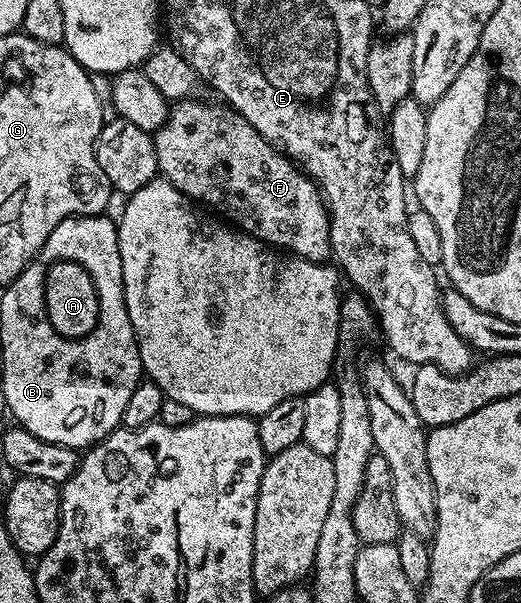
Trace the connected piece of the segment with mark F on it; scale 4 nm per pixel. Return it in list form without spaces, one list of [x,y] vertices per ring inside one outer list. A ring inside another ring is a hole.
[[[203,99],[174,102],[165,123],[155,130],[153,136],[162,180],[173,183],[173,187],[177,187],[177,191],[184,193],[192,203],[208,205],[203,206],[208,210],[216,209],[211,211],[264,245],[301,257],[304,261],[326,262],[331,257],[331,219],[319,186],[290,157],[269,144],[244,117],[205,102]]]

